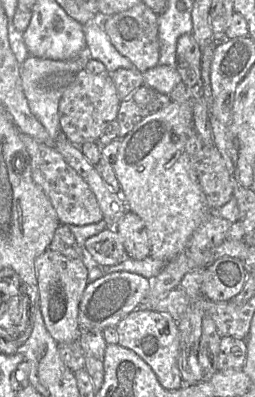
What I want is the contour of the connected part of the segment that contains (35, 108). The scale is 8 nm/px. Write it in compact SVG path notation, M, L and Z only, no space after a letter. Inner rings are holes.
M86 46L78 56L70 60L59 61L28 56L19 66L21 84L29 108L44 126L52 140L55 140L61 131L58 108L62 94L66 87L73 81L75 75L85 68L89 59L91 59L90 51Z

